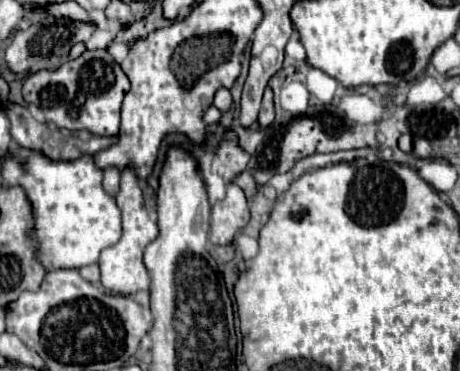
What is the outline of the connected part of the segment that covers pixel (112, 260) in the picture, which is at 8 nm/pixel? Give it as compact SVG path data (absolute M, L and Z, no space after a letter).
M125 168L121 172L121 190L117 194L117 206L121 210L121 220L123 220L123 236L119 238L119 242L115 246L109 246L105 250L101 250L101 258L99 258L99 266L101 266L101 284L117 294L123 296L133 296L139 290L149 290L151 278L149 272L143 264L143 250L147 248L149 242L153 242L159 234L157 222L153 222L143 206L143 196L141 196L141 188L139 188L139 180L135 176L135 172L131 168Z

